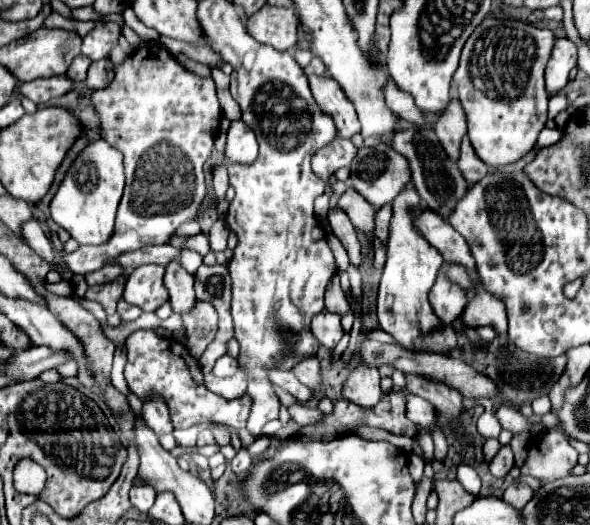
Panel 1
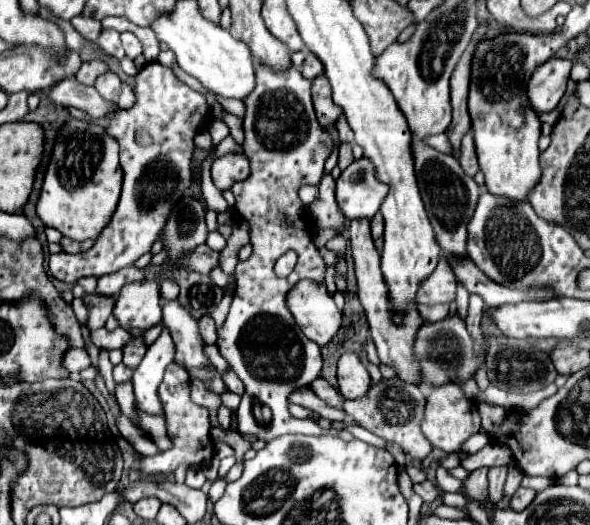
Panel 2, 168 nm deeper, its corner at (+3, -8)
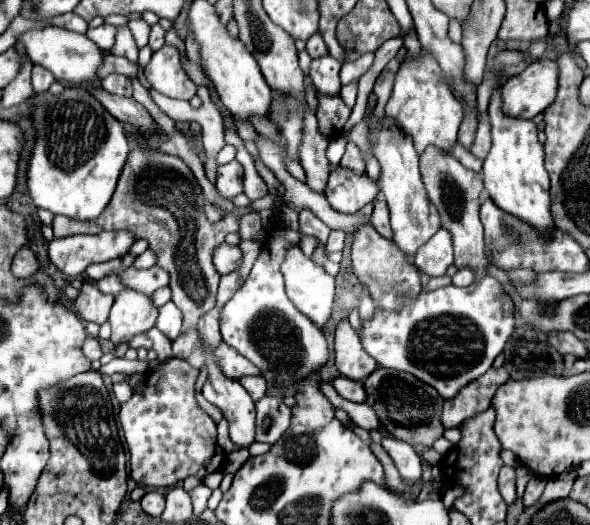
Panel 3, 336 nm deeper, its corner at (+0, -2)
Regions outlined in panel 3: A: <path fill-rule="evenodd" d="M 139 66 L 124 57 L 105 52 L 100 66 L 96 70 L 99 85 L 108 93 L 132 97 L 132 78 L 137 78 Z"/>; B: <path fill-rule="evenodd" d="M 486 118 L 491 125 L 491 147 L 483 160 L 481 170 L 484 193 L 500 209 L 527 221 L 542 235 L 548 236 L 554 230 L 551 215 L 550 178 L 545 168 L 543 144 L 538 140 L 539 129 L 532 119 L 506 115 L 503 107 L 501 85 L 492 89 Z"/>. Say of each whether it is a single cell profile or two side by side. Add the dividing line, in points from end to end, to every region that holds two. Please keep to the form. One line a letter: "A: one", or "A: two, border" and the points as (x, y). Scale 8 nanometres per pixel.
A: two, border (131, 78), (125, 74), (111, 72), (98, 81)
B: one

